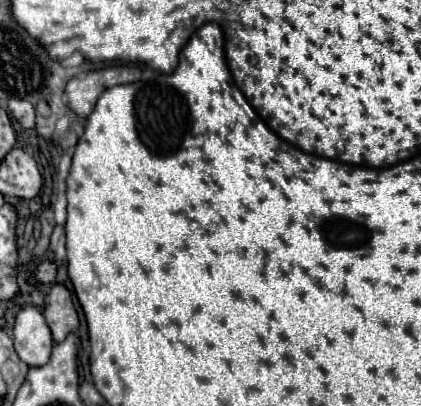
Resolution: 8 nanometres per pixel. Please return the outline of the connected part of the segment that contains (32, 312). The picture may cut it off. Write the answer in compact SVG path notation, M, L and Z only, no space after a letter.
M25 306L13 326L15 352L27 366L47 364L53 348L51 330L35 306Z

